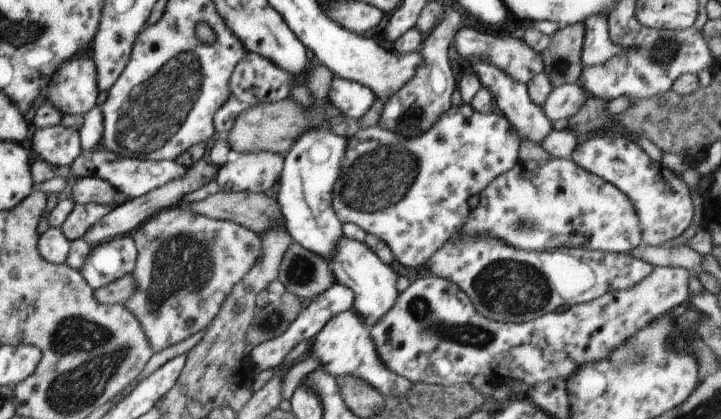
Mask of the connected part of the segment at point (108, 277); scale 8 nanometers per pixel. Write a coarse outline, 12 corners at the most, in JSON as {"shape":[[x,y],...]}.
{"shape":[[131,234],[94,245],[80,272],[93,290],[132,273]]}

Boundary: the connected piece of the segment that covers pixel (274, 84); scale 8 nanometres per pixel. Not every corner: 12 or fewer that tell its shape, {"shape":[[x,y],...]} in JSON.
{"shape":[[246,52],[216,114],[219,135],[238,114],[291,96],[292,76]]}

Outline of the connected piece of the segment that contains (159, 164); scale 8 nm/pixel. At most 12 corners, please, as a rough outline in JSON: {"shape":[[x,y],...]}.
{"shape":[[103,147],[70,165],[126,199],[182,178],[188,165],[131,159]]}

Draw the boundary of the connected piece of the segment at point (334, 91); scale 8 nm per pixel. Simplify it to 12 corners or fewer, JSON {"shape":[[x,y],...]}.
{"shape":[[334,78],[330,100],[355,123],[377,96],[358,82]]}

